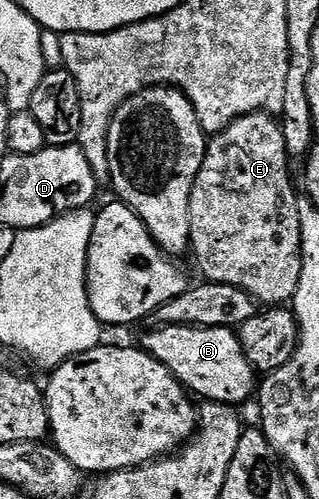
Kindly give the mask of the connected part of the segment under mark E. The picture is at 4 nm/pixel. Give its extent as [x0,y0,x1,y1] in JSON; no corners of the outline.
[189,112,301,308]

